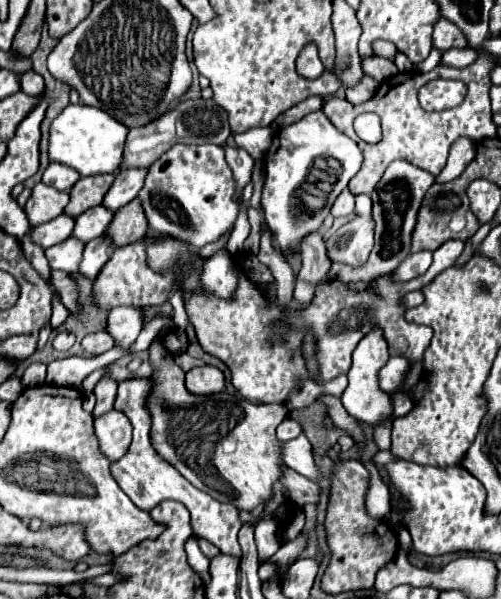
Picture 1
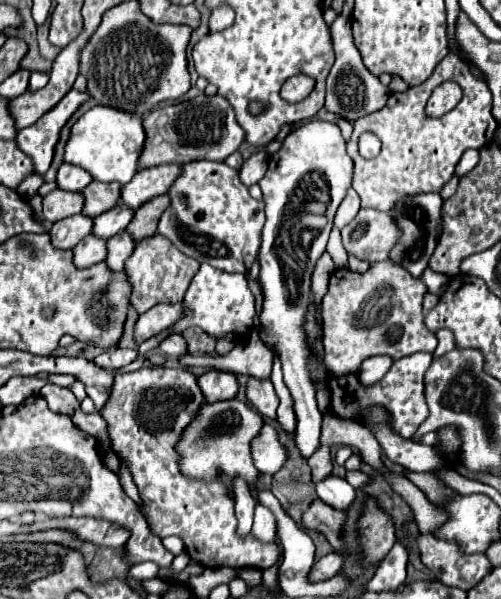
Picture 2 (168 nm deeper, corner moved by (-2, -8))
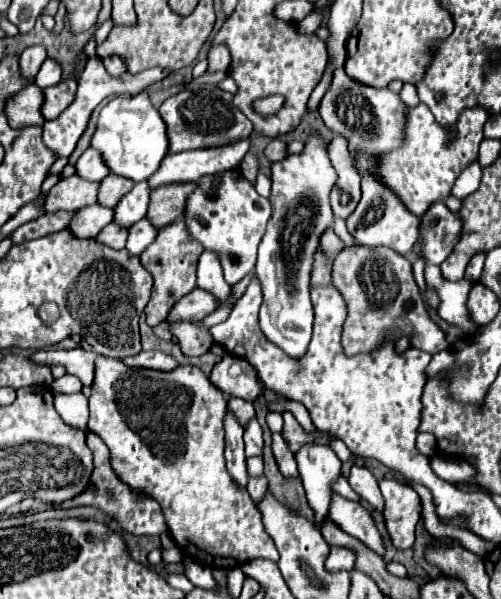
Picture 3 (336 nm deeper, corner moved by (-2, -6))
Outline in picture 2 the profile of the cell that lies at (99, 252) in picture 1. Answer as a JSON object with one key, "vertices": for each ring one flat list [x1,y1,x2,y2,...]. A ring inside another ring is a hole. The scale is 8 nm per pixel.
{"vertices":[[121,231,107,241,107,259,105,259,105,263,109,265,111,271,123,271,125,261,131,257,133,249,135,249,135,239,127,231]]}

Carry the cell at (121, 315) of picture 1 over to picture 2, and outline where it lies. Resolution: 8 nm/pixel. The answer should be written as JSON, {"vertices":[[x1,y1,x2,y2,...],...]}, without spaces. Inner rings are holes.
{"vertices":[[169,303,169,305,157,305,143,313,135,325,135,341,143,343,145,339,157,335,159,331,169,329,179,319,183,319,185,307,183,303]]}

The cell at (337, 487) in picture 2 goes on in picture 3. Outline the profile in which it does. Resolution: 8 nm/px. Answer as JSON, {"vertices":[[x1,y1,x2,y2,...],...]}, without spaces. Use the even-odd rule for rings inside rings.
{"vertices":[[333,493,331,507,329,507,329,519,341,525,345,533,357,537,359,541,363,541,367,547,371,547,379,555,385,553,379,531,373,525,373,517,359,501,351,501,339,493]]}

